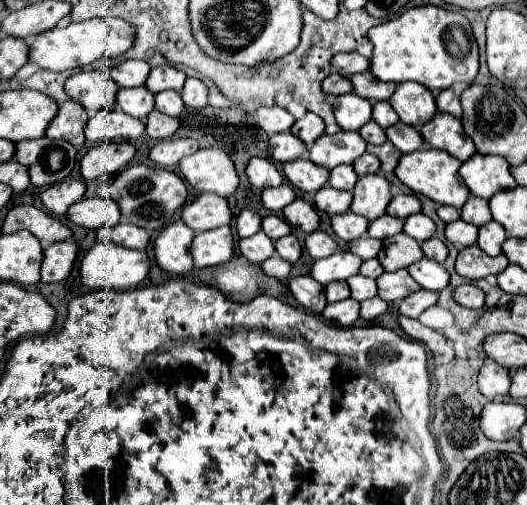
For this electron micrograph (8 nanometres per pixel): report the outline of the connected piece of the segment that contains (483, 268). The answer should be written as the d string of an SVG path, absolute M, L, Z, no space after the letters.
M469 246L469 248L463 248L459 250L459 256L457 256L457 262L455 262L455 270L459 276L465 276L465 278L471 278L471 280L481 280L489 274L499 274L505 270L509 262L505 260L505 256L485 256L485 252L481 252L481 248L477 246Z

